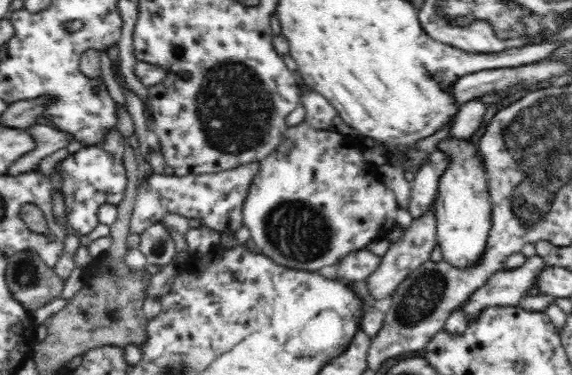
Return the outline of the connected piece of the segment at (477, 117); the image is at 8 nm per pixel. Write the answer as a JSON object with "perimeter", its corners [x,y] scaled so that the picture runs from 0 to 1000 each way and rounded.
{"perimeter":[[[837,261],[820,267],[802,283],[794,328],[783,347],[783,363],[792,363],[801,373],[823,373],[823,368],[829,368],[832,347],[839,347],[843,325],[846,325],[850,293],[853,293],[853,277]]]}

